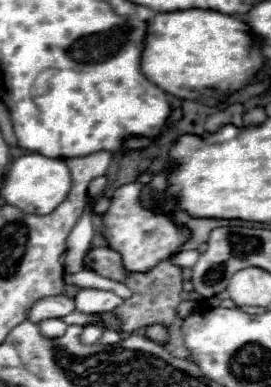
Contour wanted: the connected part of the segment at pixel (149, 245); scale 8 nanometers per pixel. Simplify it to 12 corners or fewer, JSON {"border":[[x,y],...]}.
{"border":[[120,186],[102,234],[130,272],[148,272],[192,236]]}

